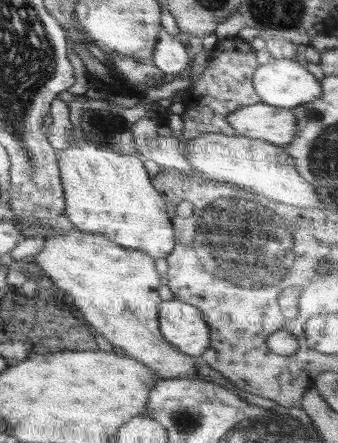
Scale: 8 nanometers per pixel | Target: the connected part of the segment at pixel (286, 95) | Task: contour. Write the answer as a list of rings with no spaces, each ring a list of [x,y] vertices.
[[[271,59],[266,65],[260,65],[253,76],[253,87],[262,102],[281,108],[292,109],[322,96],[322,87],[317,79],[294,59]]]

